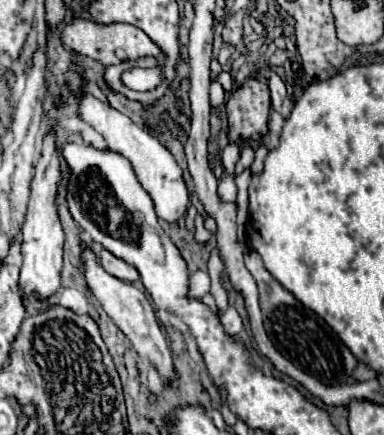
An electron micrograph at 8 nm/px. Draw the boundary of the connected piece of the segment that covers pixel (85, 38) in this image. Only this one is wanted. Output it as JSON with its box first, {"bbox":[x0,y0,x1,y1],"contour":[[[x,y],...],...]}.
{"bbox":[61,18,159,64],"contour":[[[73,18],[71,22],[67,22],[61,30],[61,42],[77,54],[85,54],[101,64],[119,64],[123,60],[137,60],[141,56],[153,56],[155,52],[159,52],[159,46],[133,24],[97,24],[89,18]]]}

